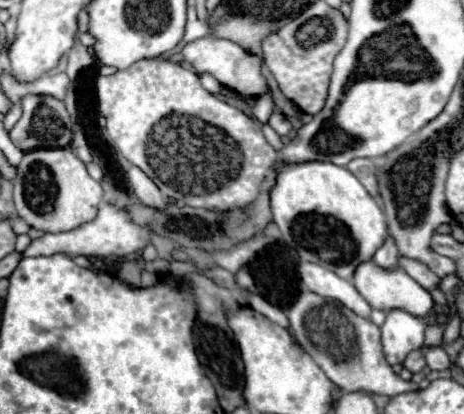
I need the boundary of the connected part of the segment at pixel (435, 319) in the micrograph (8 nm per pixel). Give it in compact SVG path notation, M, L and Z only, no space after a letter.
M439 304L433 308L433 316L427 318L417 318L403 310L391 310L387 314L385 324L381 326L381 344L387 362L391 366L403 364L409 352L419 350L423 346L425 326L441 322L445 322L445 314Z

